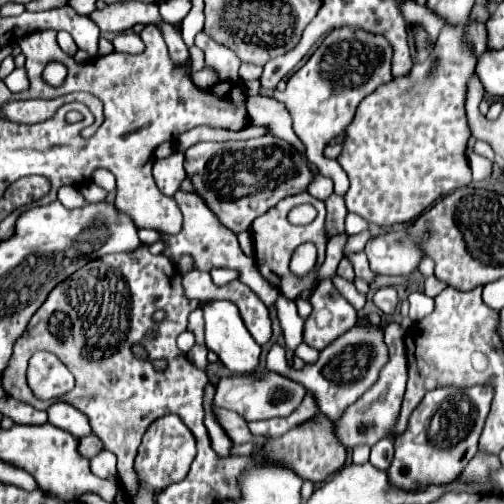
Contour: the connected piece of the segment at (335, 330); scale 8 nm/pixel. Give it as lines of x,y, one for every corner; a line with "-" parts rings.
319,280
311,292
311,314
305,320
303,342
323,350
357,322
355,308
335,290
331,280

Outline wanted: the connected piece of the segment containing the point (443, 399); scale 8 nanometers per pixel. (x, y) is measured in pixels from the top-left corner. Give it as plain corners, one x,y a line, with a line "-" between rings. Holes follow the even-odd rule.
469,386
469,388
435,388
425,394
417,408
409,416
407,430
395,438
395,456
387,468
389,482
403,490
419,490
425,486
447,486
467,466
477,452
477,442
489,414
493,400
491,386
-
469,418
469,426
465,426

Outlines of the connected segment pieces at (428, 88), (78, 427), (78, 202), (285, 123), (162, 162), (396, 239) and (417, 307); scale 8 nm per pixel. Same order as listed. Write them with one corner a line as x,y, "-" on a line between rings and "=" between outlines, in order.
475,4
463,24
445,24
429,58
413,64
405,78
393,78
385,86
379,86
357,106
353,122
345,128
343,150
337,158
351,182
345,194
345,204
349,212
355,212
369,224
377,226
411,222
435,200
471,182
471,168
463,152
467,146
467,138
471,136
465,116
465,94
469,78
473,76
475,54
471,44
465,40
465,32
471,22
485,24
491,18
491,12
493,8
489,4
=
57,402
47,412
49,412
49,424
73,434
73,438
81,440
91,434
91,426
89,426
87,416
73,406
69,406
65,402
=
61,186
59,188
59,202
65,208
77,208
77,206
85,206
85,198
79,194
79,190
75,186
=
247,96
247,112
253,124
269,128
269,134
289,142
301,156
305,156
305,146
291,128
291,116
283,102
265,96
=
175,150
171,156
167,158
157,158
153,164
153,178
157,188
165,194
165,196
173,196
179,190
179,182
183,182
185,178
185,154
181,150
=
405,230
371,238
365,246
365,254
369,268
385,276
407,276
417,270
419,260
425,256
425,252
407,238
=
411,292
409,294
409,316
413,322
423,318
425,314
433,312
433,298
425,296
423,292

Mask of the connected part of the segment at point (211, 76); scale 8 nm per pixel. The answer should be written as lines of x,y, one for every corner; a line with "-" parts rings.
205,68
205,70
197,72
197,74
193,74
193,82
197,82
197,86
201,86
201,88
211,88
217,80
219,80
217,72
211,70
211,68

